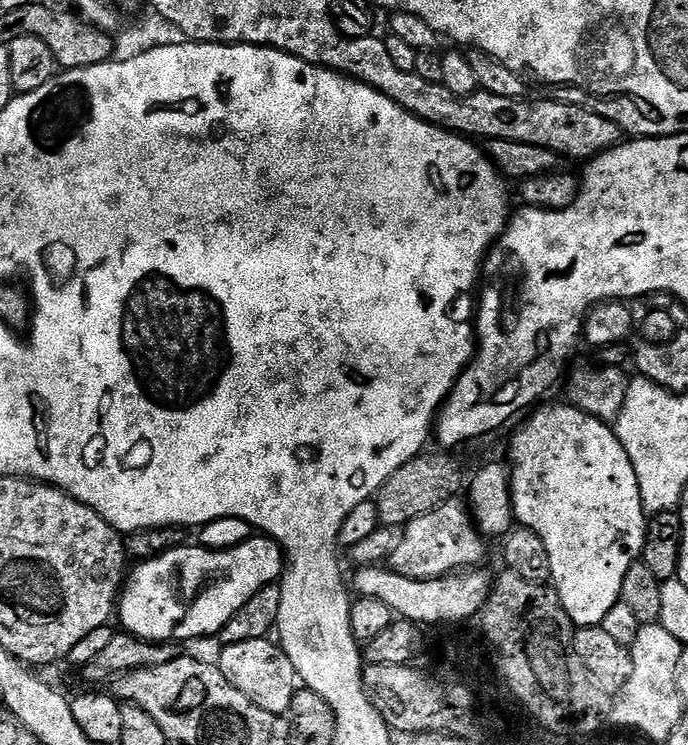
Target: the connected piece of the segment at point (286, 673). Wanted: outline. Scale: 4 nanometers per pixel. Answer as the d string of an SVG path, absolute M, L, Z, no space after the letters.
M271 639L251 640L250 642L234 642L223 645L219 650L218 667L226 682L234 686L234 690L242 690L254 706L262 706L270 714L284 716L291 713L294 694L298 691L298 677L294 670L294 662L286 658L283 648Z

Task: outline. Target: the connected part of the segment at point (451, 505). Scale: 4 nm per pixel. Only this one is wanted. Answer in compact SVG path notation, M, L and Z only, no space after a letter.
M453 498L403 525L402 538L390 557L390 567L406 578L437 580L439 576L450 576L483 565L480 563L484 560L484 544L485 537L476 528L467 503Z

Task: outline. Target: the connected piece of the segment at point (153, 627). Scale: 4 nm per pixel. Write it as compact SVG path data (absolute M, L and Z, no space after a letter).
M263 534L253 535L246 542L221 552L199 546L188 547L169 548L151 560L137 563L136 569L127 573L126 583L118 597L118 620L120 616L119 627L128 635L152 644L215 637L226 626L226 622L230 622L230 618L234 618L234 614L238 614L238 610L242 610L242 606L246 606L246 602L258 594L258 590L279 581L286 563L280 545Z

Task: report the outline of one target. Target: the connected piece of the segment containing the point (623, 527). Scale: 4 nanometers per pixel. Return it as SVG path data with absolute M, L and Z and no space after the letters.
M567 402L547 404L540 406L545 406L545 408L537 407L531 413L533 416L512 436L512 464L510 463L512 514L515 523L521 529L533 531L539 538L542 538L542 543L546 546L546 551L550 558L550 570L552 571L551 587L555 588L558 598L562 602L566 614L571 618L573 625L576 628L595 628L603 625L606 614L610 614L610 610L614 610L614 606L621 603L622 578L626 578L626 570L630 570L630 566L637 564L643 557L644 539L646 538L649 517L642 506L642 498L638 490L638 474L634 474L634 466L630 466L630 458L626 454L622 442L616 437L613 425L594 418Z

